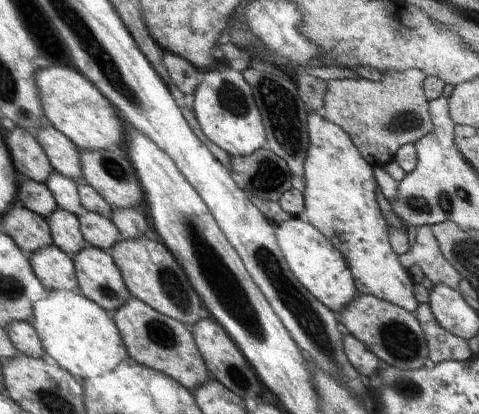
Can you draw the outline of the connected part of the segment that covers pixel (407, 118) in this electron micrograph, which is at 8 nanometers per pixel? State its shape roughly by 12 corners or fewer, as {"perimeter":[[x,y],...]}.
{"perimeter":[[417,68],[328,80],[323,118],[372,167],[435,128]]}

